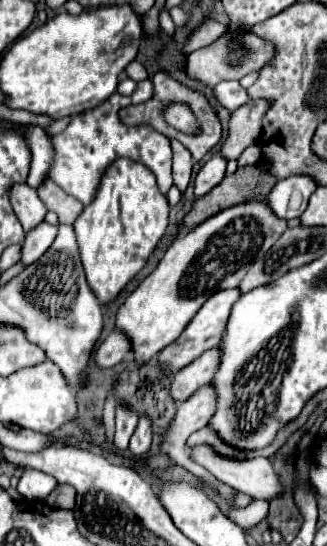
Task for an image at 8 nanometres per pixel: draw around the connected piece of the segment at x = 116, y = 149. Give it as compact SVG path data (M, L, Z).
M147 78L137 84L137 90L131 96L123 96L115 92L111 98L107 98L103 104L99 104L93 110L87 110L71 120L71 124L61 132L53 136L53 146L55 146L55 162L49 172L49 178L69 196L77 198L81 204L93 202L97 196L101 178L105 170L117 160L117 158L129 158L133 162L145 164L157 178L157 186L163 194L169 192L173 186L171 178L171 160L173 160L173 150L167 138L161 134L153 132L149 126L125 126L119 122L119 108L129 106L129 104L141 104L153 98L153 82Z

